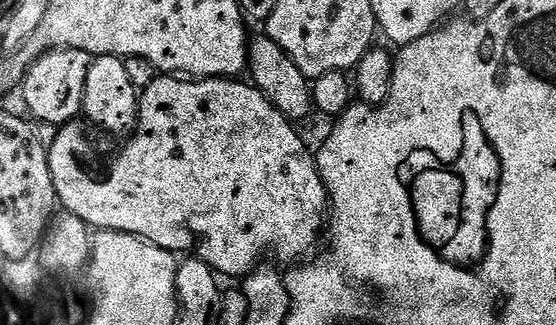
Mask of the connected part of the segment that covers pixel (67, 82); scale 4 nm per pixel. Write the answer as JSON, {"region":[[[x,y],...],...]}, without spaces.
{"region":[[[52,49],[50,53],[38,57],[37,62],[25,72],[25,80],[19,86],[19,94],[29,108],[28,116],[34,122],[42,121],[52,127],[76,122],[83,113],[90,60],[88,53],[78,49]]]}

